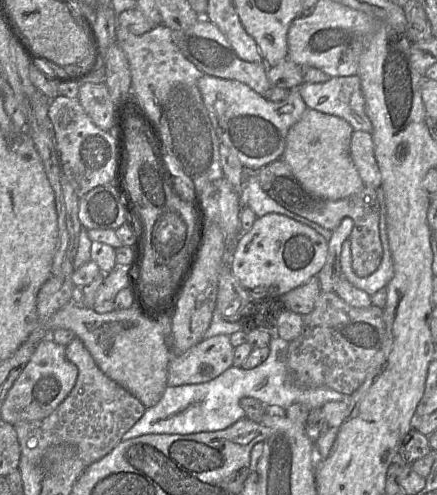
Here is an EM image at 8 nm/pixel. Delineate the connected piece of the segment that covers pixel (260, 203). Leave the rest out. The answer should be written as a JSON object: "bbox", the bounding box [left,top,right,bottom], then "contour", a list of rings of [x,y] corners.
{"bbox":[240,167,333,242],"contour":[[[243,167],[243,181],[248,178],[248,185],[246,189],[243,190],[243,193],[240,192],[240,223],[241,215],[243,213],[243,209],[246,207],[247,199],[247,206],[253,210],[257,217],[262,217],[268,213],[282,214],[313,228],[315,231],[321,234],[328,242],[330,241],[333,231],[325,229],[308,219],[305,219],[293,212],[290,212],[289,210],[279,205],[272,198],[270,198],[270,196],[261,188],[260,181],[256,174],[257,172],[258,171]]]}

